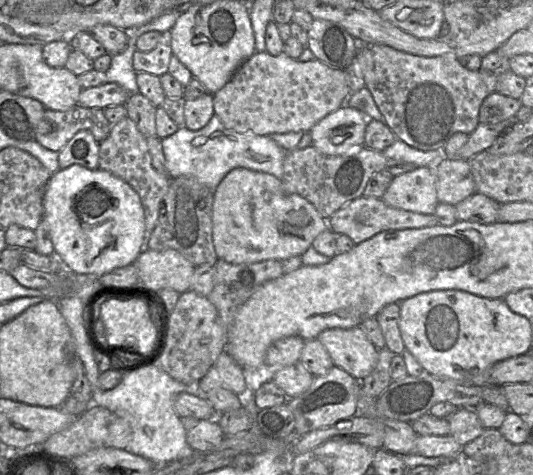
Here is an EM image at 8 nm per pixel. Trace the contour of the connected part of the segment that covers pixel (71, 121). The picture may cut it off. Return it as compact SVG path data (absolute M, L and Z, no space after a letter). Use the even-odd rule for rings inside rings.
M76 105L66 111L46 109L37 125L34 140L59 152L78 131L90 131L100 143L109 135L111 126L101 108Z

